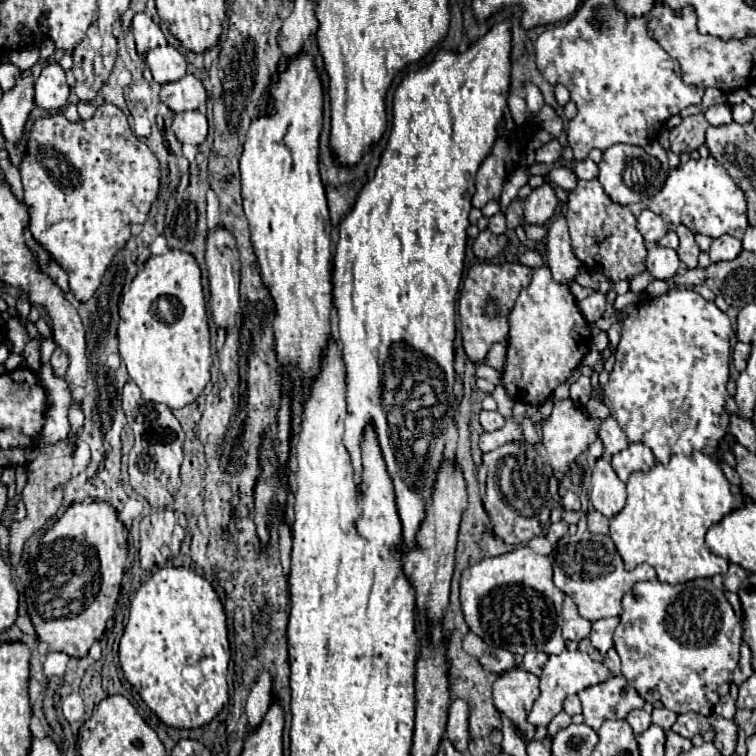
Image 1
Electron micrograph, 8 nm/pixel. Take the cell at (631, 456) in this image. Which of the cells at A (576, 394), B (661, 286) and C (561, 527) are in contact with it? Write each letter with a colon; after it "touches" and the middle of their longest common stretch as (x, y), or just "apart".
A: apart
B: apart
C: apart

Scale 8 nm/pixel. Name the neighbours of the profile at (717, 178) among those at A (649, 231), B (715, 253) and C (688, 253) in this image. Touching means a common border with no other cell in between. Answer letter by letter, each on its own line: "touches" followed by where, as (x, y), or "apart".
A: touches (658, 215)
B: touches (728, 235)
C: touches (686, 227)

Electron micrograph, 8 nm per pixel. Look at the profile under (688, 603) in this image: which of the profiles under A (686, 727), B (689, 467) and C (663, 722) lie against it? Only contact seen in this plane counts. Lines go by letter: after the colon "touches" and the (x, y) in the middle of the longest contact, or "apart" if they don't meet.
A: touches (695, 712)
B: touches (685, 581)
C: touches (671, 710)

